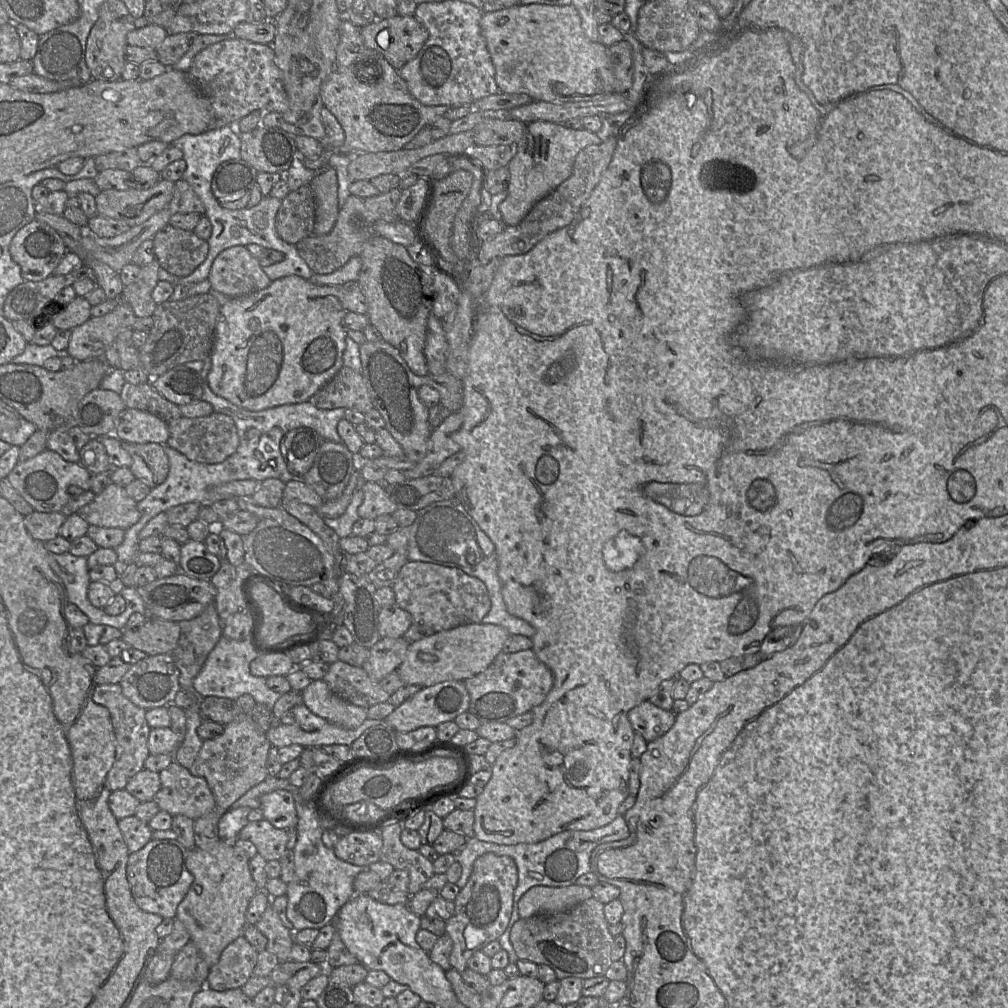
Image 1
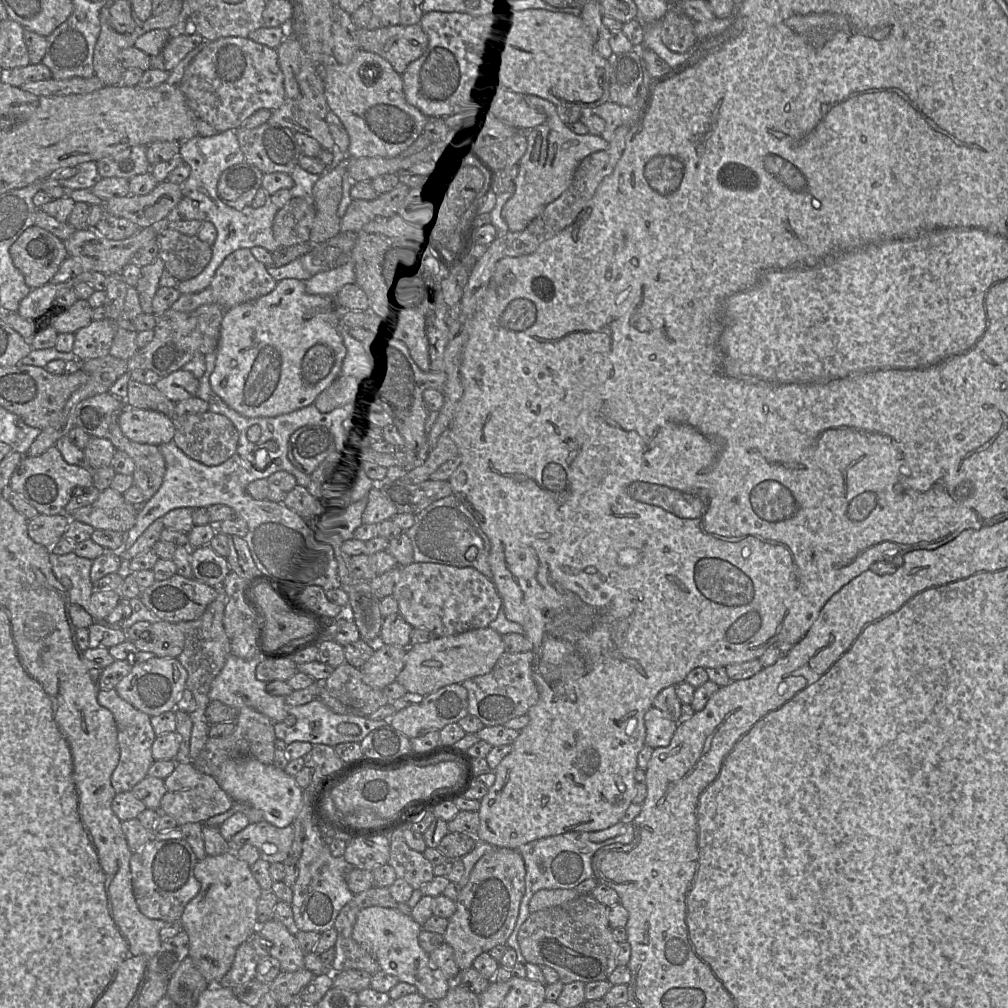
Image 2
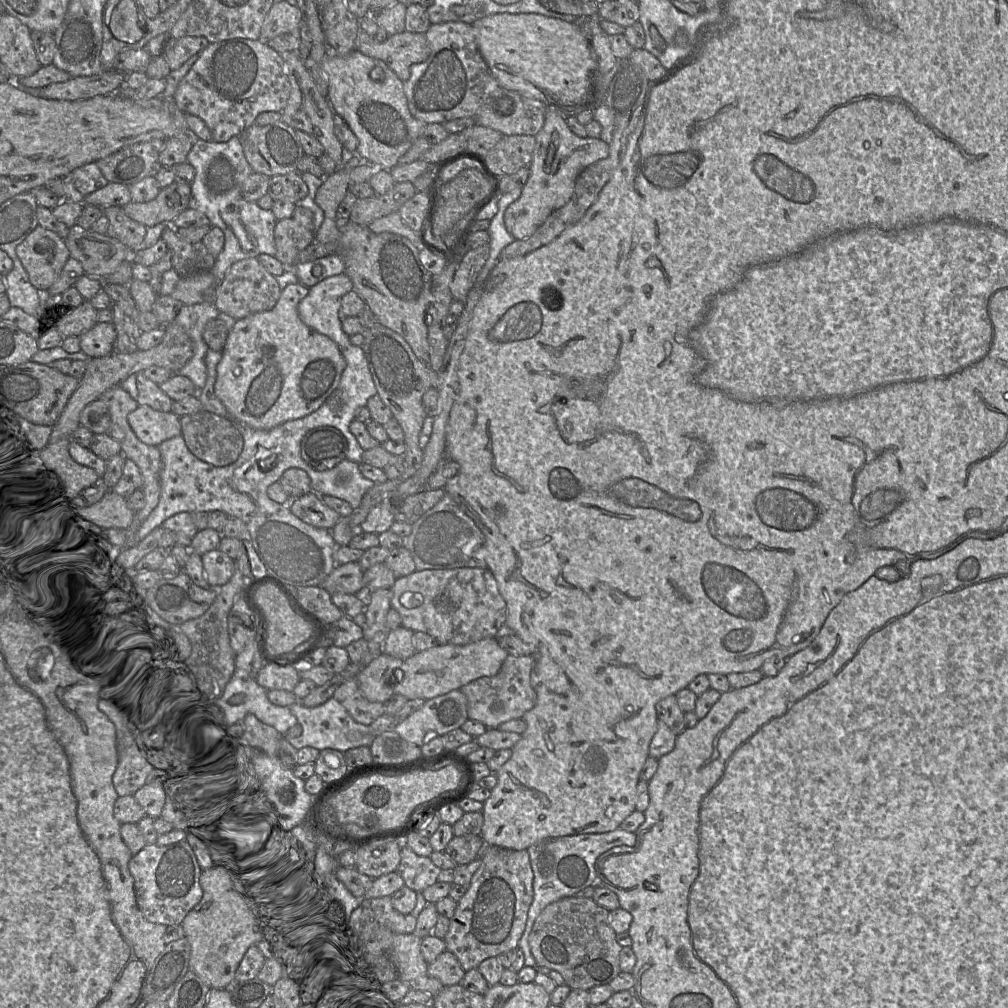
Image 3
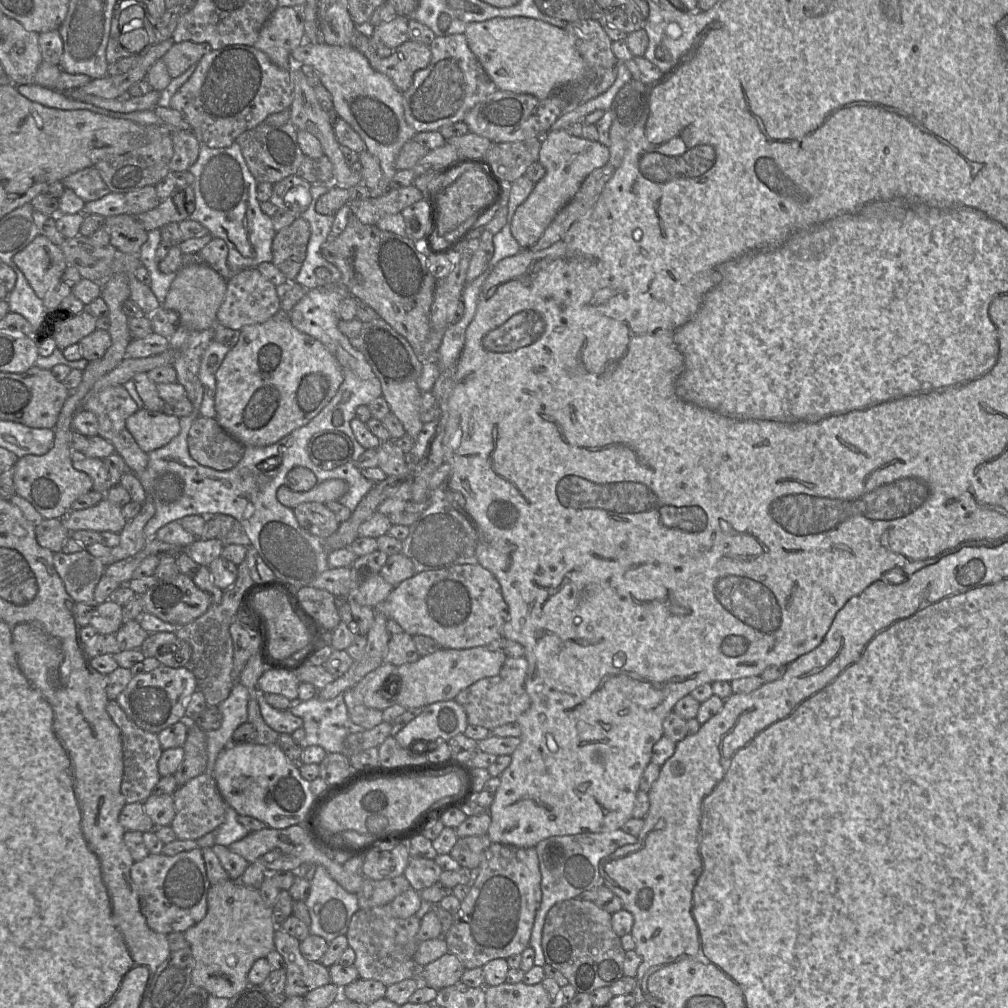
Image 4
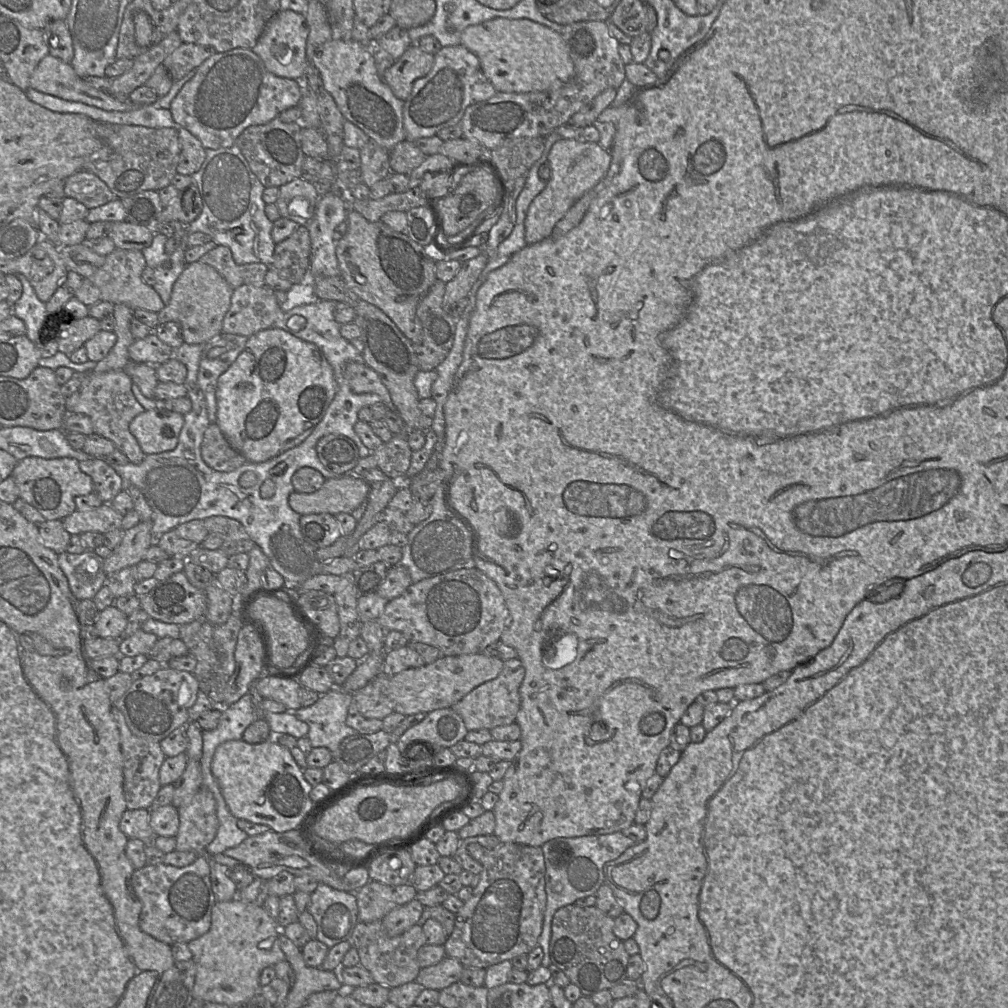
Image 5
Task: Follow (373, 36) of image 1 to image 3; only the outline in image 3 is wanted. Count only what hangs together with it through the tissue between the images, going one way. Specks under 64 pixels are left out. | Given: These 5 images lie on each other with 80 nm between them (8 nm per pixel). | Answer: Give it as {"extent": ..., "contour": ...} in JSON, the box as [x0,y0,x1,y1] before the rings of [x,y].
{"extent":[355,30,431,82],"contour":[[[360,30],[355,49],[366,56],[385,62],[402,82],[409,79],[410,67],[427,60],[431,52],[424,33],[407,31],[388,36],[385,41],[378,42]]]}

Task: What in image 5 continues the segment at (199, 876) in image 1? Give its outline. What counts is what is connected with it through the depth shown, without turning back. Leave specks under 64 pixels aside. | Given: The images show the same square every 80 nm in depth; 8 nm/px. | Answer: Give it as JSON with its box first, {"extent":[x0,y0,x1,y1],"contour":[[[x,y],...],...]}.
{"extent":[188,896,286,1007],"contour":[[[238,896],[230,901],[217,901],[212,909],[211,926],[208,932],[188,943],[192,959],[196,964],[193,997],[231,1007],[260,992],[259,980],[262,970],[286,959],[280,947],[280,934],[281,929],[278,927],[277,919],[271,918],[263,906],[245,902]]]}

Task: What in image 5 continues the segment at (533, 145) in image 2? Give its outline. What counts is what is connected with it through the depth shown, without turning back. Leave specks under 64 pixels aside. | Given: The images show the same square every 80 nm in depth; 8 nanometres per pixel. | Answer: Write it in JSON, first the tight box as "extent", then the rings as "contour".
{"extent":[524,138,611,245],"contour":[[[561,138],[552,145],[546,163],[551,167],[550,179],[543,191],[529,205],[524,221],[527,245],[551,236],[557,222],[575,202],[606,175],[611,163],[611,154],[599,143]]]}

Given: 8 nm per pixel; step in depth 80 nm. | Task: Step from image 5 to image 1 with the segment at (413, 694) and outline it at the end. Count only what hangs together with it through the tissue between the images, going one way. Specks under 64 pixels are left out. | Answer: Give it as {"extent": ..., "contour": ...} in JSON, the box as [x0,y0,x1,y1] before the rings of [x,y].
{"extent":[397,622,509,687],"contour":[[[484,622],[435,632],[410,643],[397,672],[405,685],[428,687],[446,681],[464,681],[488,668],[509,636],[506,628]]]}

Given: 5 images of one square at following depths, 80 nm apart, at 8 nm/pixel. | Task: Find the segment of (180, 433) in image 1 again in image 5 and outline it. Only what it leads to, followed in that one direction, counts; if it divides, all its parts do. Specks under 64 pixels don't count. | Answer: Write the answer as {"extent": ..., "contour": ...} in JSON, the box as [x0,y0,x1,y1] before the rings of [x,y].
{"extent":[201,422,246,472],"contour":[[[211,422],[204,432],[201,457],[209,467],[220,472],[233,471],[246,461],[231,446],[216,422]]]}

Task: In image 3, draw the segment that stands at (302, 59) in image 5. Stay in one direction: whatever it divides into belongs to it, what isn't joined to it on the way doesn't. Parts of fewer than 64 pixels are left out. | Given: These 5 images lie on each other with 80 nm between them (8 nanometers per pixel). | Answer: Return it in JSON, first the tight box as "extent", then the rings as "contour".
{"extent":[258,1,302,43],"contour":[[[288,1],[275,2],[262,25],[258,40],[266,43],[278,35],[292,33],[299,35],[302,12]]]}

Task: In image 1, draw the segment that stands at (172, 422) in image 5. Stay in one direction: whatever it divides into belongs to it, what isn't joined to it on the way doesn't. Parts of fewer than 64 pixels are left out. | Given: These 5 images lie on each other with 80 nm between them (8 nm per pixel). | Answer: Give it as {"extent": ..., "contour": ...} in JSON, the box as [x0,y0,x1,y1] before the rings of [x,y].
{"extent":[114,407,169,445],"contour":[[[127,407],[118,419],[114,434],[122,442],[167,445],[169,425],[155,414]]]}

